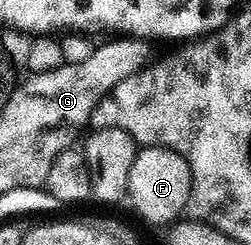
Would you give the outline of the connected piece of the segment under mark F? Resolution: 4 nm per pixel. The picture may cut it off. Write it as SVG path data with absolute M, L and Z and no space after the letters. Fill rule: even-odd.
M145 144L138 149L135 162L131 164L128 201L133 201L137 214L149 222L161 226L164 222L173 224L186 213L191 192L191 172L187 160L166 146Z

